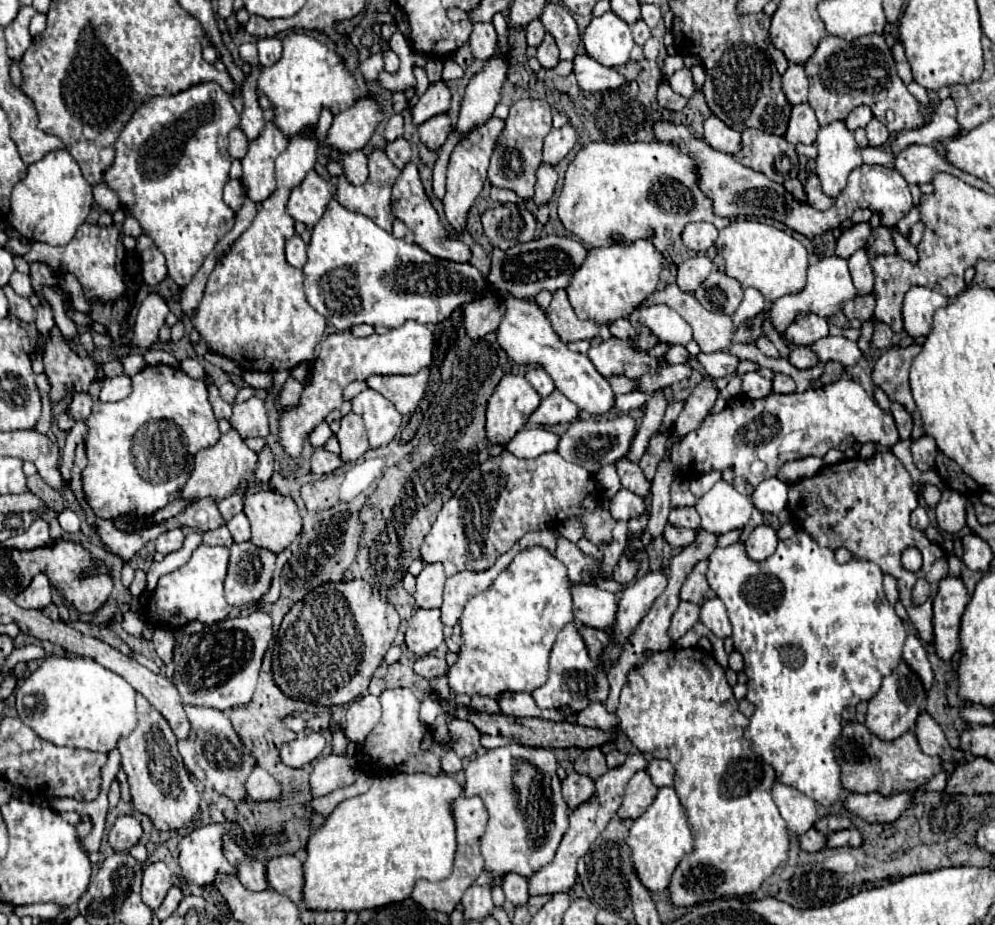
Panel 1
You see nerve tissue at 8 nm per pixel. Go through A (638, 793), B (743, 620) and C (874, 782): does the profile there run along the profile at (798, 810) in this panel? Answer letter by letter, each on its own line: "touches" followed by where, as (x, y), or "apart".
A: apart
B: touches (798, 790)
C: apart

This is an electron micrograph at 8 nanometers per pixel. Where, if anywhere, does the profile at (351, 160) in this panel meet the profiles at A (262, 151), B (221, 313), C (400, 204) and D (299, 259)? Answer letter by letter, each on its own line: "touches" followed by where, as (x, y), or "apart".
A: apart
B: touches (317, 150)
C: apart
D: apart

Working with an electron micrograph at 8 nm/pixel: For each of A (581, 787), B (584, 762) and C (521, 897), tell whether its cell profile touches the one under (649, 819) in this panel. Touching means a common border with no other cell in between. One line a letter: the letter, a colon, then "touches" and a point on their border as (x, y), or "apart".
A: apart
B: apart
C: apart

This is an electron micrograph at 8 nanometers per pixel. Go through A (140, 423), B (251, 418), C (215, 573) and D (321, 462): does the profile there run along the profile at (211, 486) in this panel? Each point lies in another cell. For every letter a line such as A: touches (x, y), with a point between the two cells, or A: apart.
A: touches (193, 464)
B: touches (238, 432)
C: apart
D: apart

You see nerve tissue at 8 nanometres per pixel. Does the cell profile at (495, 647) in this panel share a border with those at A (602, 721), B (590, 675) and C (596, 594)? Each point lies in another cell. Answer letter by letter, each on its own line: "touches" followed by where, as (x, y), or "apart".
A: apart
B: touches (549, 656)
C: touches (571, 602)

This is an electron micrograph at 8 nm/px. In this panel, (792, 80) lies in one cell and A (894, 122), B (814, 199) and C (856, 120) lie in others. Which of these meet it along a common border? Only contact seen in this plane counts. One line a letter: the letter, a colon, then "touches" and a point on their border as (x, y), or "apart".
A: touches (807, 82)
B: apart
C: apart

